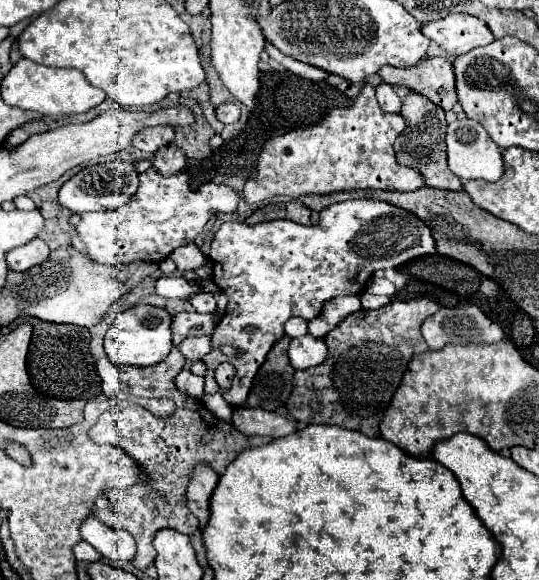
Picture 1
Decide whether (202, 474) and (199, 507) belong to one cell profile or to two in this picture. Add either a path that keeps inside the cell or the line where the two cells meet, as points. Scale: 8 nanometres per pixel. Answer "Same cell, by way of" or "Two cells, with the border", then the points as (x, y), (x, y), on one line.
Same cell, by way of (207, 489)

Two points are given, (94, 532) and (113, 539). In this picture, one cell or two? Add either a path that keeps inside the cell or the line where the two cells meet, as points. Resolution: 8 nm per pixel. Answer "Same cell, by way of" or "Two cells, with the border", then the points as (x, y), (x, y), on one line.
Same cell, by way of (104, 538)

